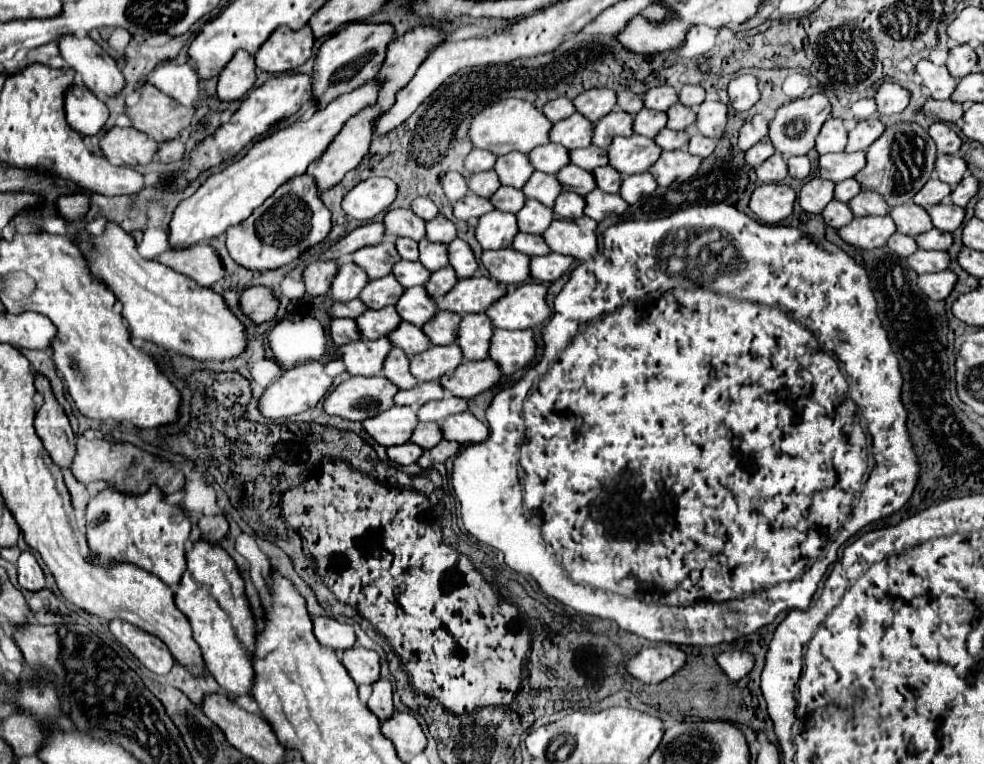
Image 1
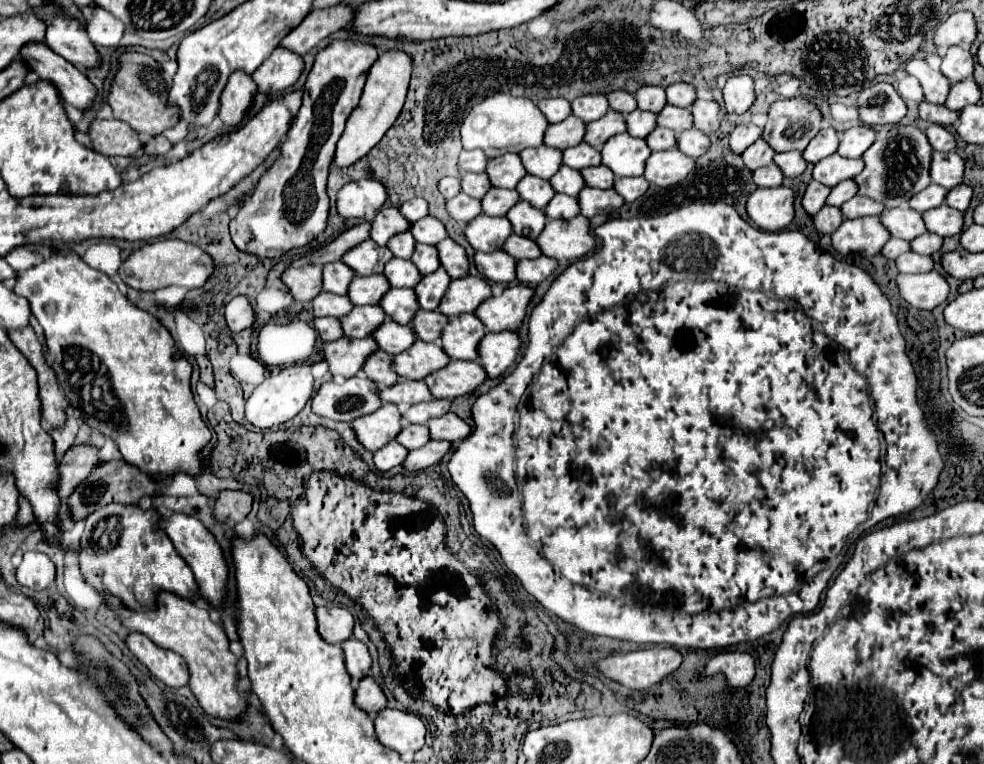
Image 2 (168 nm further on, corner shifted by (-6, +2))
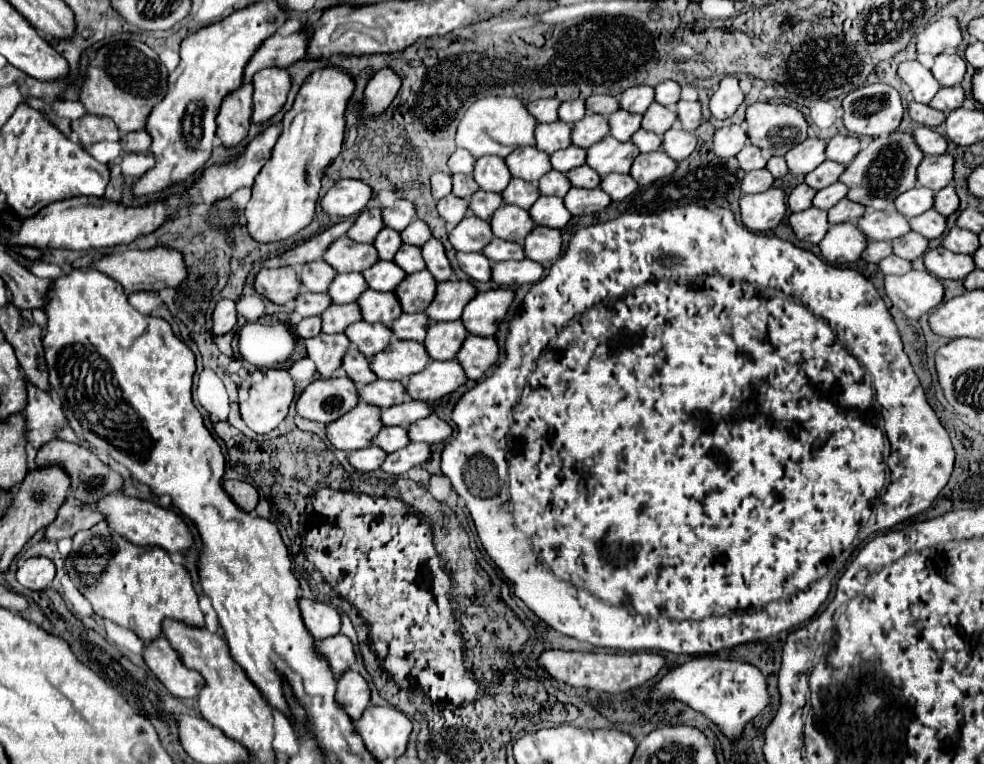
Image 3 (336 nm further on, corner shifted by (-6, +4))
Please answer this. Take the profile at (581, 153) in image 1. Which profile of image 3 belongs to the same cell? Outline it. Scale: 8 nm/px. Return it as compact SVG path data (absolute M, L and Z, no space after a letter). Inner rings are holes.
M568 146L564 150L558 150L550 156L550 164L554 170L558 172L568 172L576 166L582 166L586 164L586 150L584 148L578 148L578 146Z

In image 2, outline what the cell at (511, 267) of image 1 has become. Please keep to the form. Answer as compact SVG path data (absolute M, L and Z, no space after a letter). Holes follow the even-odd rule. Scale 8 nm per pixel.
M502 248L496 252L476 252L474 262L480 274L490 282L510 284L516 280L516 258L508 256Z

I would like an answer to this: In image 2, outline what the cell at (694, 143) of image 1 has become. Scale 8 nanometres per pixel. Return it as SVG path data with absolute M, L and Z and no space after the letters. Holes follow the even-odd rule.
M696 128L686 130L678 136L678 144L676 144L684 154L698 158L708 150L708 136Z

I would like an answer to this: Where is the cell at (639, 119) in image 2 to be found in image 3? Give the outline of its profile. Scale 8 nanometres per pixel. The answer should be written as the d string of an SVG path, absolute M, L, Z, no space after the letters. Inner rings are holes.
M616 110L614 114L608 116L608 126L610 126L610 136L614 136L618 142L628 142L632 134L640 128L640 114Z

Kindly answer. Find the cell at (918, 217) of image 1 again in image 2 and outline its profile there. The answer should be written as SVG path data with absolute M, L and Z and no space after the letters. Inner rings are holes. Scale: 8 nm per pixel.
M892 208L884 210L880 216L882 224L888 228L888 232L894 238L904 238L904 240L914 240L916 236L926 232L922 214L912 210L912 208Z

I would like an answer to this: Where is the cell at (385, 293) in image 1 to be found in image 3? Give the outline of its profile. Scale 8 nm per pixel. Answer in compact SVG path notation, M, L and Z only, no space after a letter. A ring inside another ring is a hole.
M336 274L328 288L328 296L334 304L348 304L356 302L356 298L366 290L364 278L360 274Z

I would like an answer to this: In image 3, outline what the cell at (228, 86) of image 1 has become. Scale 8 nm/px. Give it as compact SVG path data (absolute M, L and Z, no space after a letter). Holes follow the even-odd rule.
M244 84L236 92L232 92L226 102L222 102L218 114L218 128L216 136L220 138L224 148L238 146L250 128L250 114L252 114L252 86Z

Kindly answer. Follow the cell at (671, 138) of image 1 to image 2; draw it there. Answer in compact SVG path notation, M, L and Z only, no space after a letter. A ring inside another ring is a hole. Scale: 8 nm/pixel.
M656 128L646 136L646 142L652 148L652 152L670 150L670 148L676 146L676 134L672 130L668 130L668 128Z

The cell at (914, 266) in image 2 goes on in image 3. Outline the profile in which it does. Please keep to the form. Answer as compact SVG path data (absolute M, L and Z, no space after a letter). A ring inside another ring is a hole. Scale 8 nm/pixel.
M890 254L888 258L884 258L878 266L880 266L880 270L882 270L884 274L906 274L906 272L912 270L910 262L898 258L896 254Z

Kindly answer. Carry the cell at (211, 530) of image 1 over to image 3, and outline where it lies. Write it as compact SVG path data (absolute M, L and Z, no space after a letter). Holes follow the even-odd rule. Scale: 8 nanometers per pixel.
M224 480L224 490L232 496L232 500L246 512L252 512L258 504L258 492L254 486L250 486L248 482L240 482L240 480Z

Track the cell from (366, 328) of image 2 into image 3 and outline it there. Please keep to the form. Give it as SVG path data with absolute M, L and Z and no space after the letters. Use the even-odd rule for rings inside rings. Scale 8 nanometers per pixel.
M334 304L328 306L328 310L324 310L322 318L322 332L324 334L336 334L336 332L344 332L352 322L360 320L360 310L358 306L352 304Z

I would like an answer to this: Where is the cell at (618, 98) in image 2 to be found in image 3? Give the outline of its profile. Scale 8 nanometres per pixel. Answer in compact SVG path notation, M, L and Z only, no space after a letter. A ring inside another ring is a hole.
M590 96L586 100L586 106L588 106L588 112L602 114L602 116L610 116L612 112L616 112L620 108L618 100L614 96Z

